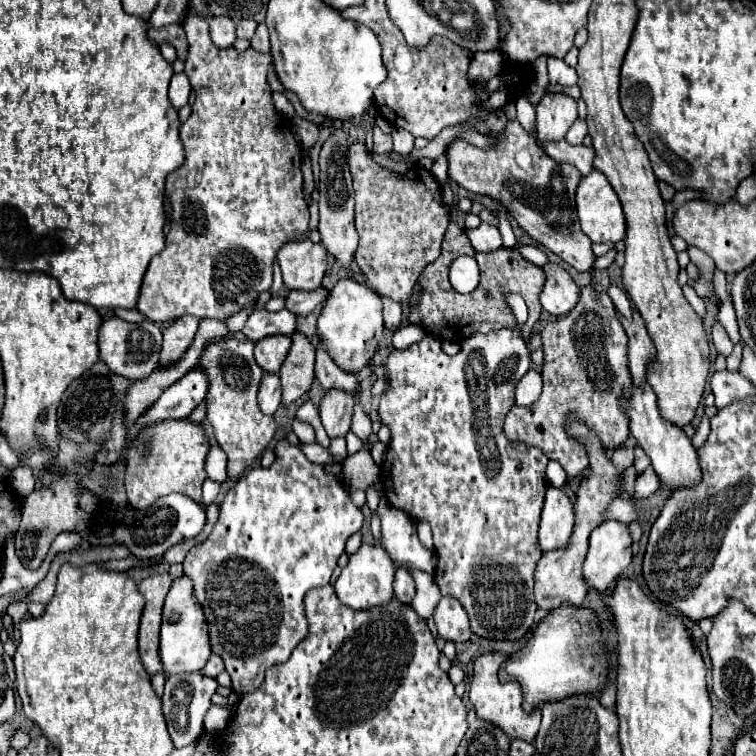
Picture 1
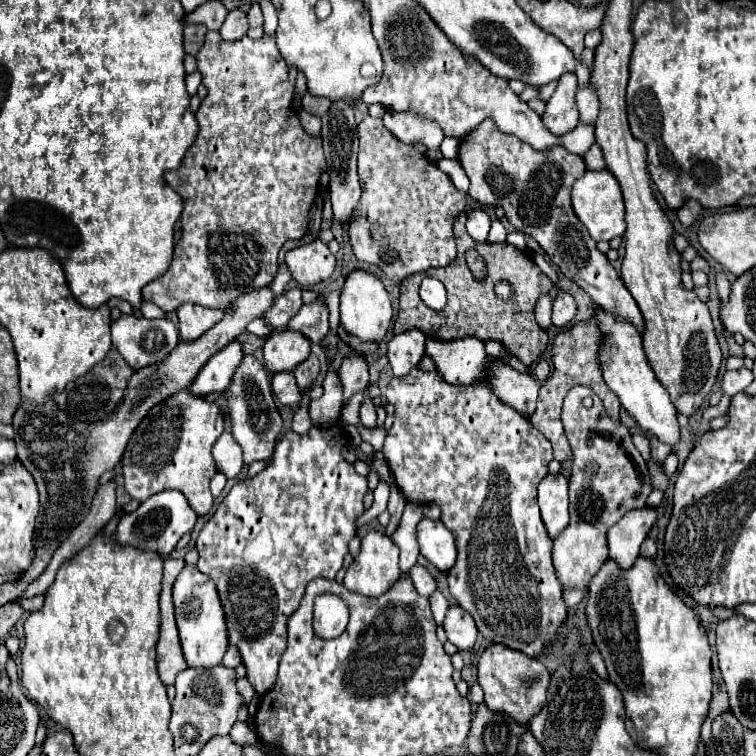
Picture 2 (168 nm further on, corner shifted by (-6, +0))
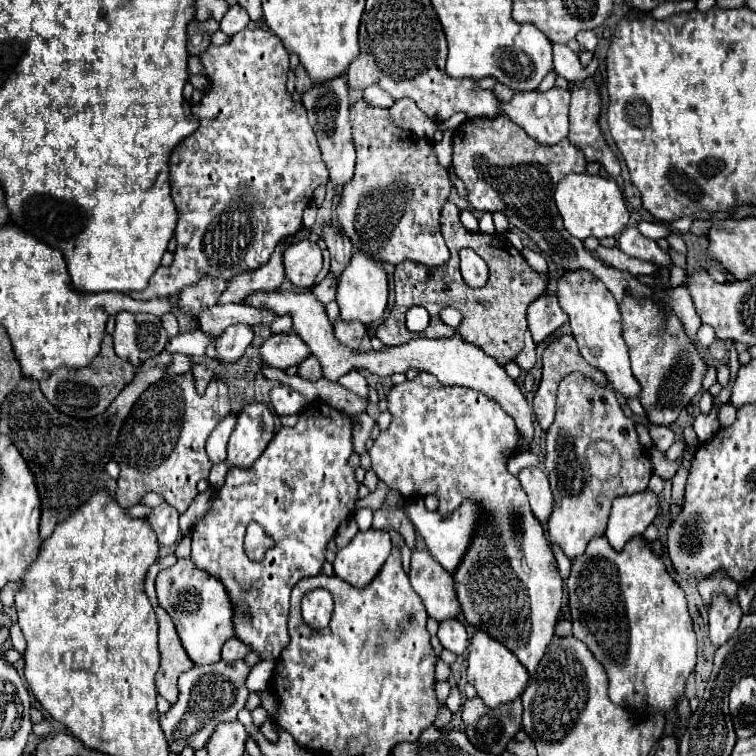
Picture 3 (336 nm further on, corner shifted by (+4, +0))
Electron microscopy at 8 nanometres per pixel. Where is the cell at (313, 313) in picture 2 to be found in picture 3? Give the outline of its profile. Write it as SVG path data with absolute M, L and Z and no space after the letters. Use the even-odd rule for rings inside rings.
M329 273L319 285L311 287L311 293L317 297L317 301L321 301L323 305L327 305L329 301L335 299L335 285L337 285L337 281L335 281L333 275Z

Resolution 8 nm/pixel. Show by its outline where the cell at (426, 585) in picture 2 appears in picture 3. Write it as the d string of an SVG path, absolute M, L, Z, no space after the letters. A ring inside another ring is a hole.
M427 549L413 551L409 581L413 591L423 599L429 617L441 623L443 619L457 617L461 613L451 573L441 569L441 565L429 557Z

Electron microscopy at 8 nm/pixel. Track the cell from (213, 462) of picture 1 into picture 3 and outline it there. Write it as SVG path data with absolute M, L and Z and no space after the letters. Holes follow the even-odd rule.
M227 415L215 427L215 431L209 435L209 439L207 439L207 455L209 455L209 461L213 465L225 463L225 459L227 459L227 441L231 437L233 425L235 425L235 415Z

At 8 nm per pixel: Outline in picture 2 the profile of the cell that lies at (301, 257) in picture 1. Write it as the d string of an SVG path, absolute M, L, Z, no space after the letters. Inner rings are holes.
M319 239L287 251L285 263L301 289L311 289L317 283L327 281L335 271L335 257Z

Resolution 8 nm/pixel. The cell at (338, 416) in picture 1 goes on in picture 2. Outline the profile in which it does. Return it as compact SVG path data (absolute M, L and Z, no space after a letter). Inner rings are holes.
M351 353L343 359L343 365L339 369L339 377L343 383L343 393L345 393L345 401L363 391L369 385L369 371L367 371L367 359L363 353Z

